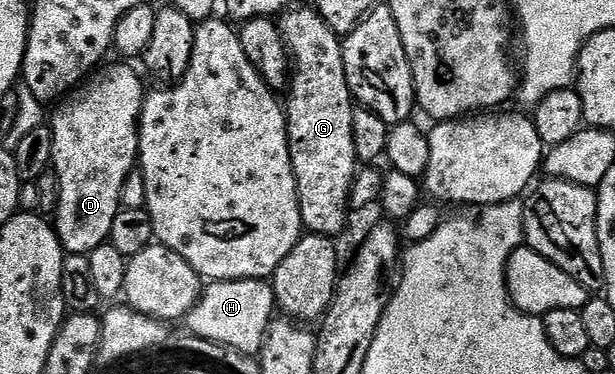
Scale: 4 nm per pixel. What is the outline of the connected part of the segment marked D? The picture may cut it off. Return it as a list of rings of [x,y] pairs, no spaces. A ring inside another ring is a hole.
[[[106,65],[98,69],[51,114],[52,169],[57,172],[58,189],[55,229],[61,249],[66,254],[89,255],[95,248],[108,243],[111,224],[121,209],[123,184],[139,162],[139,127],[147,86],[141,83],[140,76],[129,67],[132,65],[121,65],[125,66]]]

